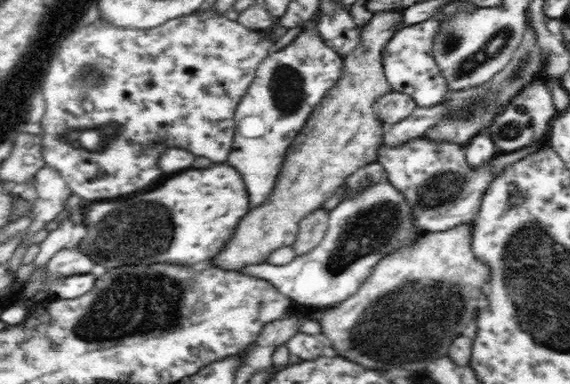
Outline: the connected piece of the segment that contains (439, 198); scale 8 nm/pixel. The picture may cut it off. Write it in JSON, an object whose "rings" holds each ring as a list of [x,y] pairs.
{"rings":[[[424,137],[389,147],[384,142],[377,147],[377,162],[368,164],[346,178],[350,192],[361,184],[368,184],[385,176],[411,203],[415,222],[424,232],[444,232],[455,226],[470,223],[477,217],[484,191],[497,173],[490,170],[490,162],[471,168],[466,161],[464,145],[451,140],[432,141]]]}

